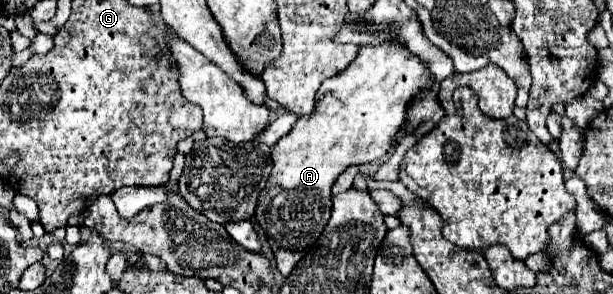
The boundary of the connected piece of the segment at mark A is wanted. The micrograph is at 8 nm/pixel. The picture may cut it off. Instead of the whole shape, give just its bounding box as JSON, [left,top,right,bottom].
[256,41,434,277]

